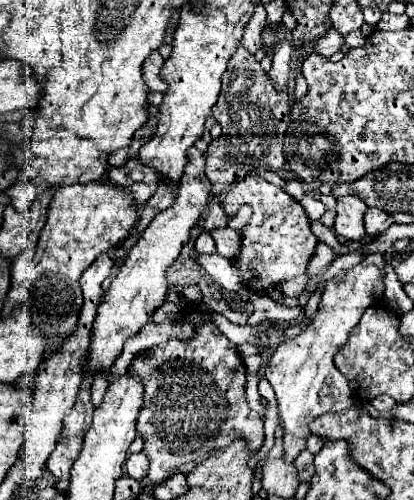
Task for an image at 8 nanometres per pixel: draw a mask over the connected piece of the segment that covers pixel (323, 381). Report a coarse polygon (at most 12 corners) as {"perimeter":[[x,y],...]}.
{"perimeter":[[376,266],[328,280],[320,308],[280,342],[264,378],[276,392],[286,462],[308,424],[354,406],[332,358],[376,292]]}

